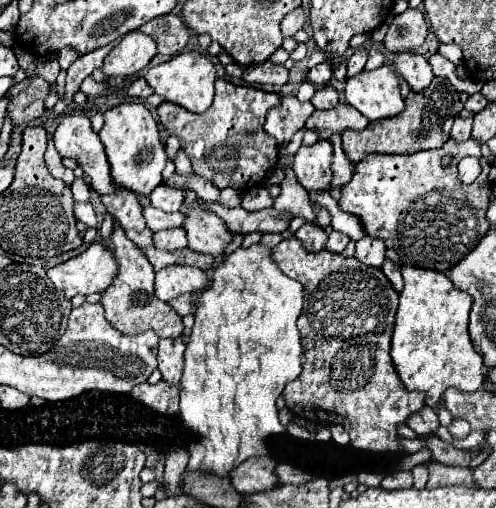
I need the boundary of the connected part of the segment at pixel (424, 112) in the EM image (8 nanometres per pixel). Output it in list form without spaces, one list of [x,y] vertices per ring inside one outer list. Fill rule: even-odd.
[[[433,77],[431,85],[423,89],[423,93],[411,91],[405,97],[403,113],[387,117],[383,121],[373,121],[367,125],[367,129],[359,133],[347,129],[347,133],[343,133],[343,151],[347,153],[351,163],[357,163],[369,153],[417,153],[425,149],[437,149],[449,139],[449,135],[445,135],[441,129],[443,121],[455,117],[463,109],[467,97],[469,97],[467,93],[455,91],[449,79]]]

